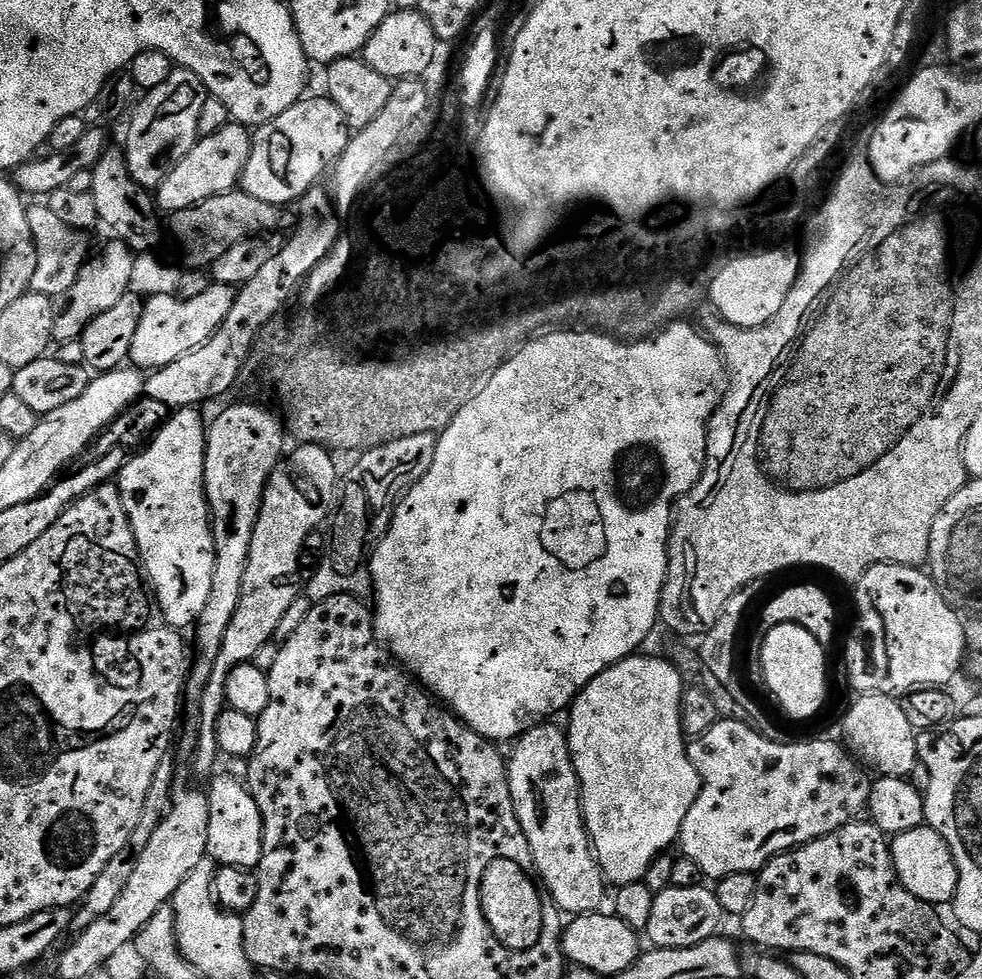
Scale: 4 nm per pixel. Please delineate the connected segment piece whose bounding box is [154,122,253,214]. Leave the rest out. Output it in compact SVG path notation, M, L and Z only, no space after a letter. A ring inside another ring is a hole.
M229 122L218 134L199 137L196 145L170 170L170 174L155 189L154 199L161 213L171 214L193 208L215 196L233 191L243 181L246 164L250 158L253 133L243 124Z

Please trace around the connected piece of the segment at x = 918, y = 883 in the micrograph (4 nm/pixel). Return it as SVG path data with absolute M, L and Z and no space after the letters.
M921 826L914 830L906 830L891 837L890 847L894 870L902 886L910 890L914 898L933 906L951 905L958 890L958 866L954 862L954 854L950 846L934 829Z

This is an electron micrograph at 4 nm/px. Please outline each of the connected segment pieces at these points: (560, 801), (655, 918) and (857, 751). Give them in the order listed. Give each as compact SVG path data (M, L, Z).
M552 722L537 724L516 740L514 756L512 760L507 761L510 794L514 798L514 810L518 814L518 822L530 842L538 874L554 898L556 907L564 914L591 914L601 907L606 881L604 873L600 871L596 854L592 850L592 841L588 839L588 830L584 826L580 780L572 765L568 737L563 727L555 728L554 725Z
M672 886L656 893L654 907L650 910L650 922L646 929L649 945L652 948L689 948L698 946L698 942L706 942L721 931L720 923L725 923L726 917L722 906L718 906L718 898L711 887Z
M864 694L852 704L844 716L843 743L849 753L865 769L880 776L902 776L908 778L911 768L918 761L916 754L917 729L906 718L899 699L879 694Z

